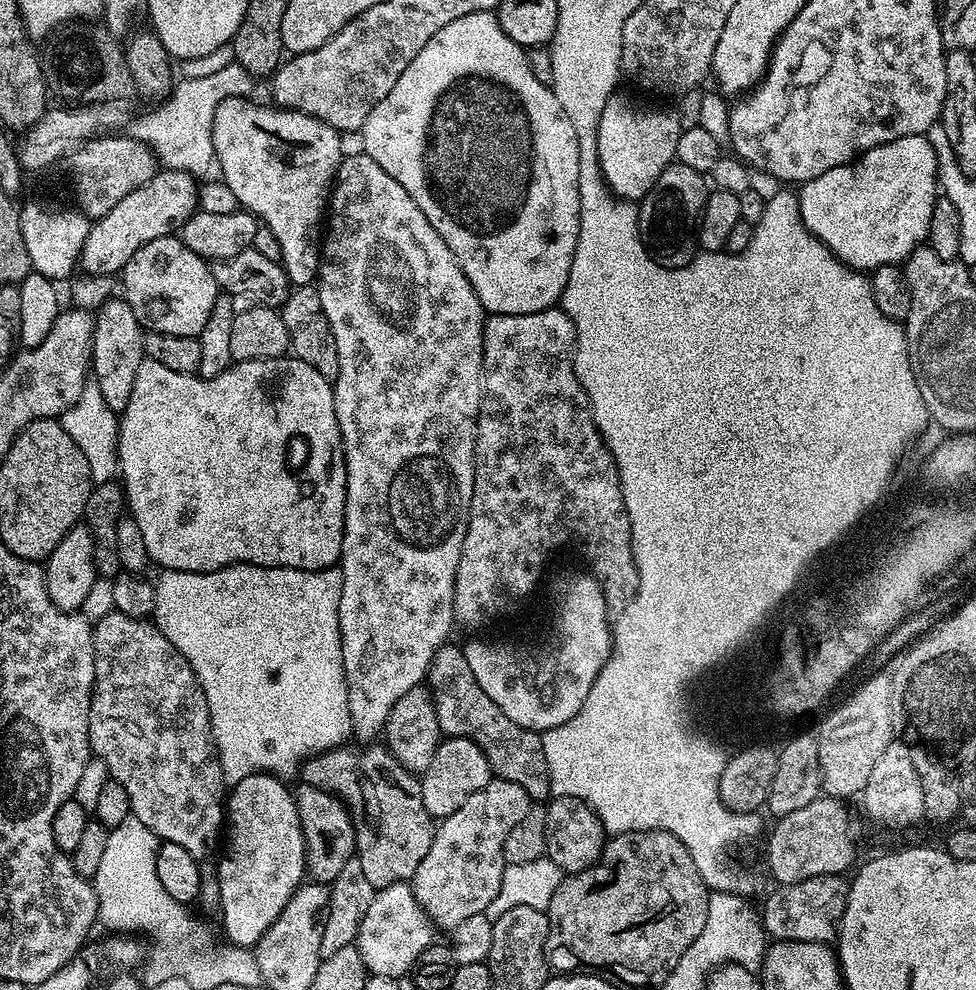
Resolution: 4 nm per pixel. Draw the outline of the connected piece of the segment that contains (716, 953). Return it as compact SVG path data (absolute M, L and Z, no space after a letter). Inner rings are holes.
M711 891L708 896L706 923L698 938L686 948L678 960L716 960L719 967L724 964L742 965L744 969L761 971L768 949L768 935L764 929L761 913L751 905L749 899L740 894ZM752 960L752 964L748 964Z

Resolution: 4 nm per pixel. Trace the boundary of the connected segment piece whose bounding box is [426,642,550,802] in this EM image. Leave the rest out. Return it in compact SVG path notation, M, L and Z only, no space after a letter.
M449 642L436 651L426 677L426 687L432 693L441 733L445 737L464 736L472 740L482 750L482 754L486 754L493 777L522 786L522 790L526 790L534 802L547 801L550 793L541 733L519 728L510 722L510 718L506 718L506 714L502 714L502 710L498 710L498 706L494 706L486 690L478 686L478 678L474 678L474 673L470 671L463 647L456 645L455 648L454 644Z

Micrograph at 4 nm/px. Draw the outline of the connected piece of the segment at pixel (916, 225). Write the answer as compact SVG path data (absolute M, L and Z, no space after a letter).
M927 135L907 136L906 138L894 138L894 142L876 144L869 152L863 152L861 156L856 157L851 164L843 164L834 170L826 170L826 174L818 174L818 178L808 180L804 184L799 185L800 217L806 226L806 230L810 230L812 236L817 236L847 268L871 274L878 266L903 265L910 253L927 241L928 231L930 230L930 218L934 214L934 206L938 199L938 173L942 168L941 161L936 161L936 148L928 139Z

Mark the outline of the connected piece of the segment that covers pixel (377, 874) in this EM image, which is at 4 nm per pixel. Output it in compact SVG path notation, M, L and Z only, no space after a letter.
M350 747L331 748L311 756L301 764L299 779L318 790L326 790L348 808L356 831L354 859L362 866L370 886L379 890L411 881L436 833L434 817L422 806L420 776L403 768L387 747Z

